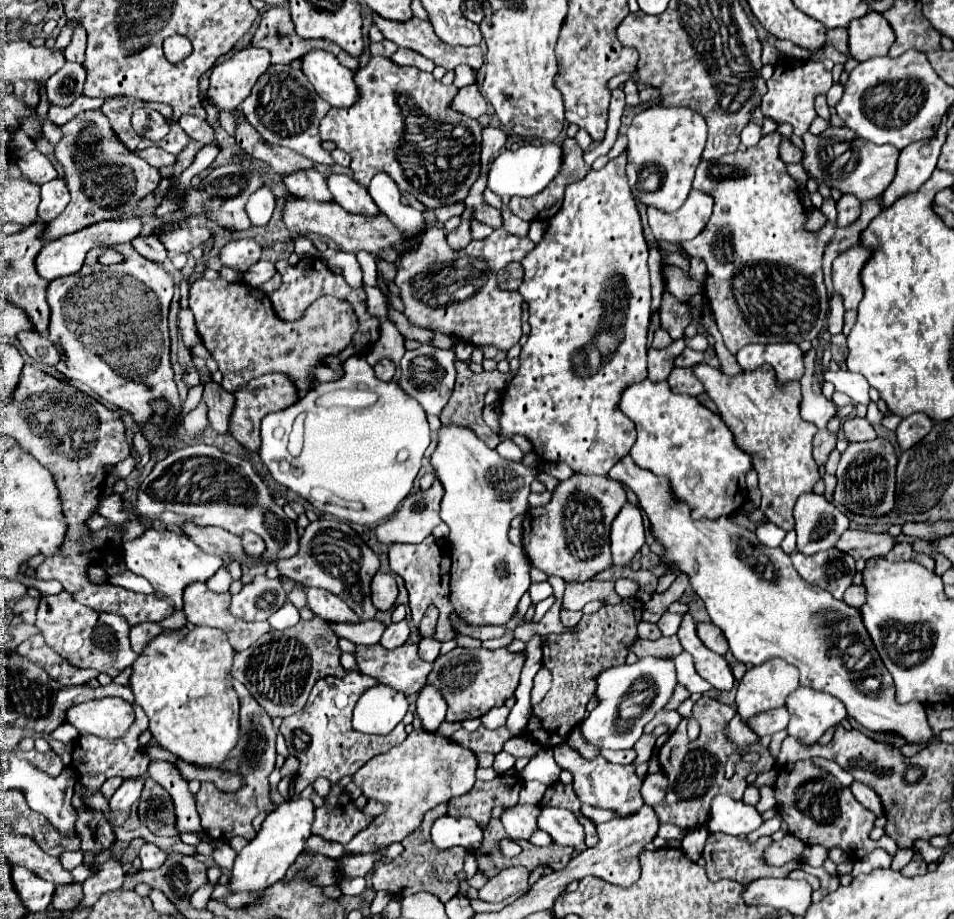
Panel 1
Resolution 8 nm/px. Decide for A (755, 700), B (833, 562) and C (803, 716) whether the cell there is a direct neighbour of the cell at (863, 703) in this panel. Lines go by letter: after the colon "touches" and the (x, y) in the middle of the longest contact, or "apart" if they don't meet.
A: touches (782, 660)
B: touches (810, 582)
C: touches (828, 694)

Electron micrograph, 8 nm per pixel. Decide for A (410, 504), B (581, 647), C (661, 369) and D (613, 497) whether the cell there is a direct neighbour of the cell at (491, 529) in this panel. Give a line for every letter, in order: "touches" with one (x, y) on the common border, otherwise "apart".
A: touches (441, 498)
B: apart
C: apart
D: touches (526, 554)

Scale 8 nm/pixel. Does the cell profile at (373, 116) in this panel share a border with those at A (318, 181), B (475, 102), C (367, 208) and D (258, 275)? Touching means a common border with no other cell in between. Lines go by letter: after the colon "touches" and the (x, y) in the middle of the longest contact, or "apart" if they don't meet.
A: apart
B: touches (459, 112)
C: touches (357, 182)
D: apart

